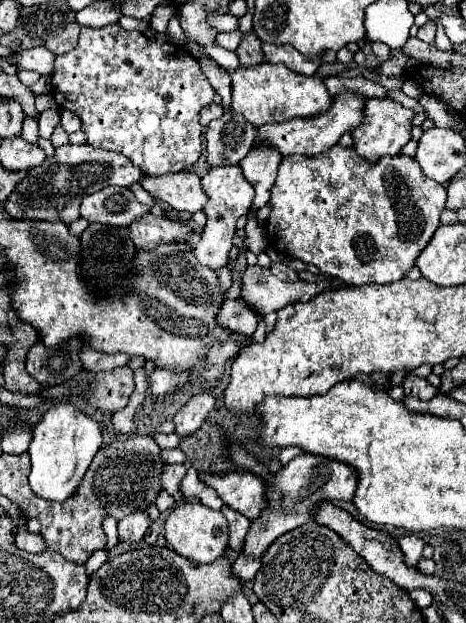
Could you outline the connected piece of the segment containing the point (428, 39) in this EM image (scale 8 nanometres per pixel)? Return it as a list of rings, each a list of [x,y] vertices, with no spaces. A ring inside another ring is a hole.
[[[429,19],[423,27],[419,27],[417,37],[419,37],[421,41],[425,41],[425,43],[433,43],[433,41],[435,41],[435,29],[437,29],[435,21],[431,21],[431,19]]]

